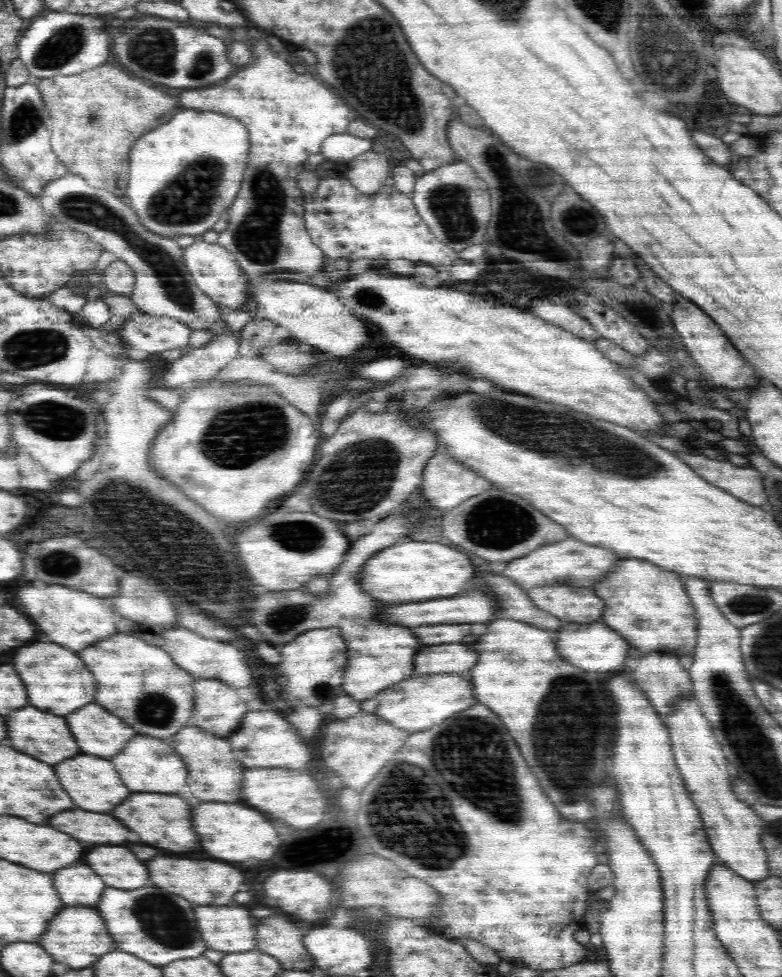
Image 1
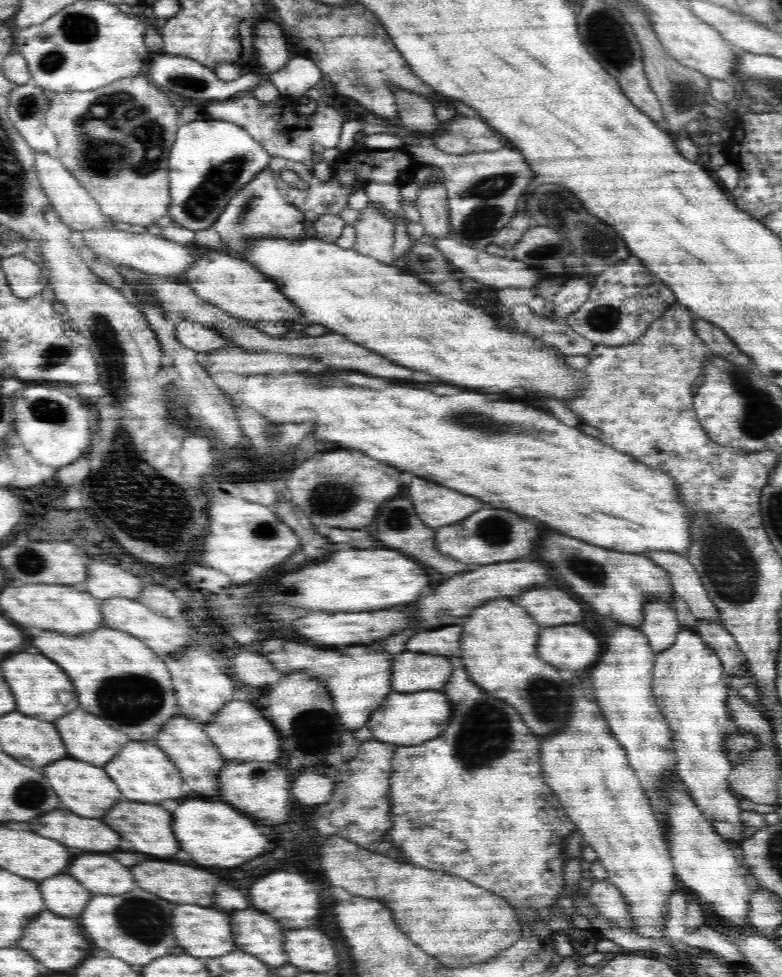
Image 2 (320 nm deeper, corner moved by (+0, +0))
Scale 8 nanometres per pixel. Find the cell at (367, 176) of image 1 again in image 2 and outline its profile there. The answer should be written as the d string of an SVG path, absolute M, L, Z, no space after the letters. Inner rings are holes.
M369 202L367 209L358 211L360 216L354 226L356 240L353 249L389 265L398 263L392 253L394 244L392 218L384 214L382 208L373 206L374 204Z

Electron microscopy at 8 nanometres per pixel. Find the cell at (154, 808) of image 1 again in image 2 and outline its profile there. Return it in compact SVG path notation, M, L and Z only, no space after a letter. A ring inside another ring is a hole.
M120 802L116 804L116 808L108 810L108 814L102 818L106 824L112 824L112 828L116 828L116 832L120 832L120 836L128 842L132 842L132 846L138 852L144 854L154 854L154 856L170 856L176 854L178 842L172 834L172 814L168 810L164 810L158 804L140 804L140 802Z

